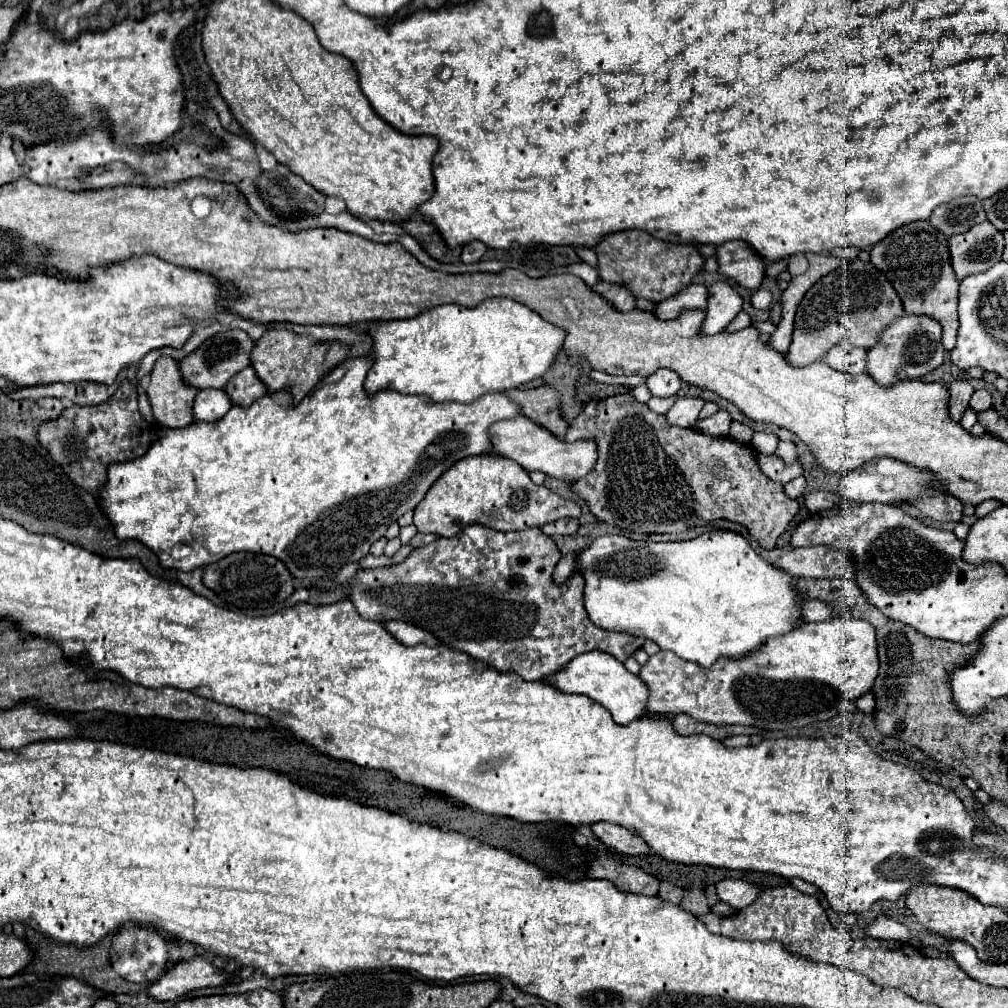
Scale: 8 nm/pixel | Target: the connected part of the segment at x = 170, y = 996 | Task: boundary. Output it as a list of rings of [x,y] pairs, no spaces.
[[[196,957],[192,961],[182,961],[170,967],[158,981],[146,987],[146,995],[156,1001],[176,1001],[188,991],[216,987],[226,983],[226,979],[226,971],[216,969],[210,961],[202,957]]]

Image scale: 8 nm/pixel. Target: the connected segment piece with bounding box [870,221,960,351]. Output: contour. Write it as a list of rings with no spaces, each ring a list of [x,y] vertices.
[[[912,221],[908,225],[898,227],[894,233],[884,237],[880,243],[876,243],[870,251],[872,265],[876,265],[884,275],[892,281],[894,289],[898,291],[904,311],[906,313],[924,313],[932,315],[942,325],[942,343],[948,351],[952,351],[956,343],[956,331],[958,331],[958,287],[960,281],[956,279],[952,267],[950,267],[950,255],[948,255],[948,241],[946,237],[936,231],[928,221]]]

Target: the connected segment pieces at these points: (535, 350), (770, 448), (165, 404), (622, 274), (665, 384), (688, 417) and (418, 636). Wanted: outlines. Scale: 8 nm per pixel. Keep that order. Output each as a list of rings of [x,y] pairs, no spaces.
[[[492,297],[482,301],[474,309],[460,305],[440,305],[432,311],[424,311],[412,319],[382,321],[370,325],[374,337],[376,361],[366,377],[366,391],[376,393],[380,389],[394,389],[404,395],[428,395],[432,401],[456,401],[472,403],[480,395],[494,391],[516,389],[524,383],[540,379],[554,365],[556,355],[562,351],[566,331],[544,321],[538,313],[532,313],[522,303],[506,297]]]
[[[754,431],[752,435],[752,445],[766,455],[772,455],[776,451],[778,445],[778,437],[774,433],[766,433],[766,431]]]
[[[160,357],[150,373],[148,399],[156,421],[164,427],[178,429],[194,421],[194,399],[198,395],[196,387],[184,387],[180,379],[178,363],[172,357]]]
[[[640,229],[610,233],[598,241],[594,251],[598,257],[596,269],[600,279],[626,285],[638,299],[650,299],[656,303],[692,285],[694,277],[702,273],[706,261],[694,243],[680,245],[680,243],[660,241]]]
[[[668,369],[654,371],[652,375],[646,377],[646,385],[652,391],[652,395],[656,395],[656,397],[676,395],[678,389],[680,389],[680,383],[682,383],[680,377],[674,371],[668,371]]]
[[[684,397],[674,403],[674,407],[666,413],[666,419],[670,425],[678,427],[696,427],[698,413],[704,407],[704,399],[700,397]]]
[[[392,621],[386,623],[386,629],[404,645],[416,645],[416,643],[426,643],[426,645],[438,645],[438,641],[424,629],[414,627],[410,623],[402,623],[402,621]]]

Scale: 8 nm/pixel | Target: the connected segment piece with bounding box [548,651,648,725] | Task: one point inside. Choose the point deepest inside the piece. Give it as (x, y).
(598, 676)

